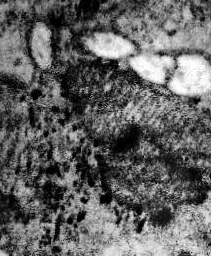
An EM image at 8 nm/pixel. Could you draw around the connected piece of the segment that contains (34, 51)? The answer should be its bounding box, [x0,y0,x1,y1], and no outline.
[29,19,55,73]

